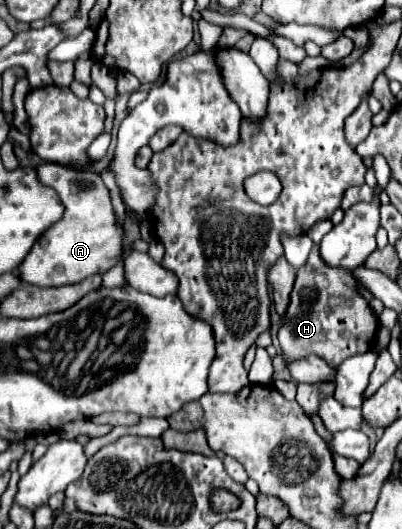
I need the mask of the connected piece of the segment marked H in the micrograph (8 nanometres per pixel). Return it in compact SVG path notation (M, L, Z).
M313 247L307 263L297 271L289 307L277 333L283 359L291 363L307 355L319 355L329 365L339 367L347 357L367 353L373 347L377 329L379 319L357 289L353 289L353 275L325 265L317 255L317 247Z

